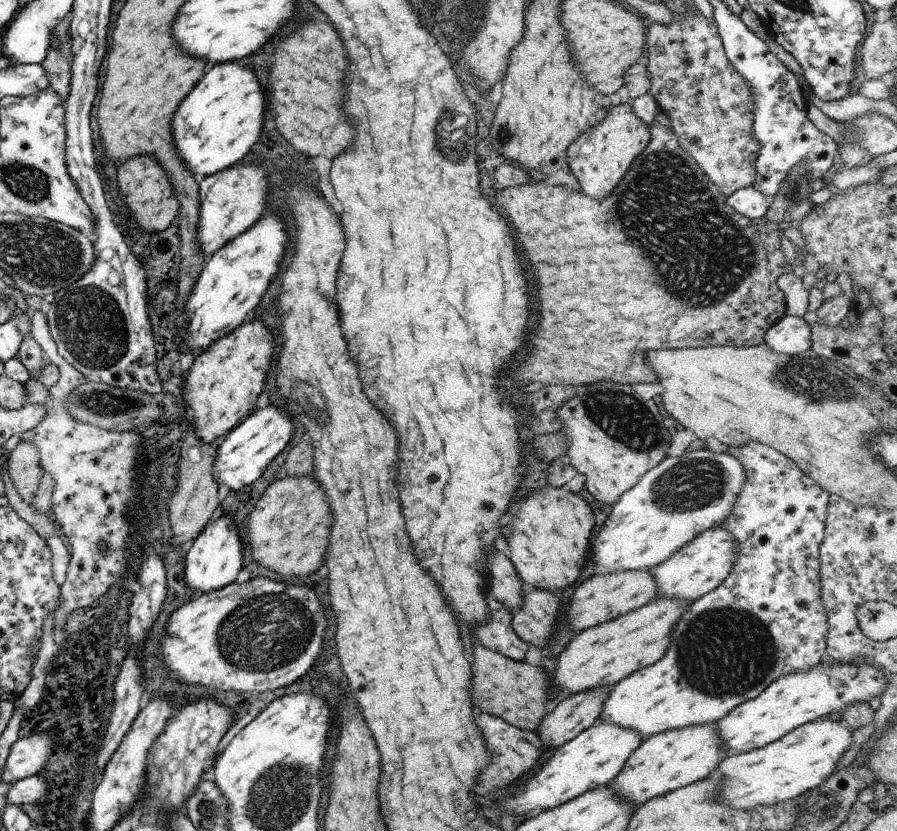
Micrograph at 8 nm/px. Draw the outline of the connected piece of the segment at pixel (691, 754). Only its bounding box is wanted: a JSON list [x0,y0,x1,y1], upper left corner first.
[610,722,730,808]

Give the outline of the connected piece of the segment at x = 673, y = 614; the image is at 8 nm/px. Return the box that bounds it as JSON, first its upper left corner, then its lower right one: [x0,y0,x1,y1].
[553,597,689,694]

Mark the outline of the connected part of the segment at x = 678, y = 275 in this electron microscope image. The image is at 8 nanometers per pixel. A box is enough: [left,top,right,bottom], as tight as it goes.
[496,125,792,386]

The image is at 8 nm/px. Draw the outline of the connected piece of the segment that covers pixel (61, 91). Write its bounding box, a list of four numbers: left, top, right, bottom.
[41,40,71,101]

